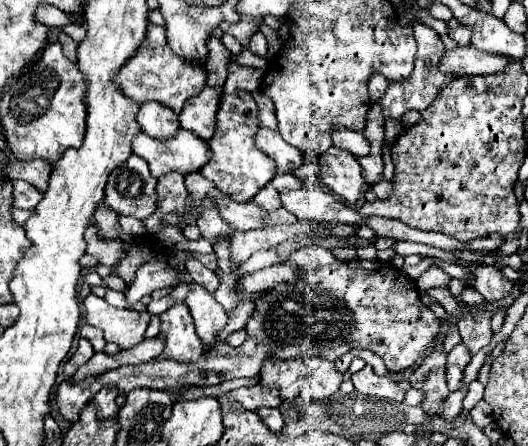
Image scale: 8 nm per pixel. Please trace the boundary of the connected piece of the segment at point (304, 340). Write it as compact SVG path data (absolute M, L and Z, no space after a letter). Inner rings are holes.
M336 260L330 266L318 266L314 270L300 268L294 284L278 284L262 294L254 294L252 300L256 308L246 324L248 338L242 346L234 348L222 342L192 364L162 360L156 364L122 366L78 384L64 380L56 390L60 414L68 422L76 422L82 408L104 386L114 386L120 394L130 394L136 388L180 394L190 388L216 386L230 378L256 376L268 358L292 360L300 356L320 356L336 360L340 354L354 348L368 348L384 360L390 372L400 372L416 368L412 362L420 356L420 348L424 358L432 352L442 332L442 322L420 300L416 282L404 270L384 260Z

